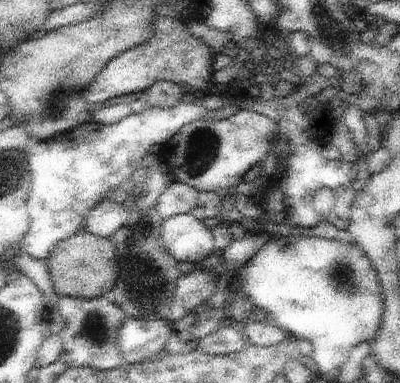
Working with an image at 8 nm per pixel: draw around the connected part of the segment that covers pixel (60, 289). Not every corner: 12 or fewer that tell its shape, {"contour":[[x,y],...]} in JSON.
{"contour":[[83,230],[47,260],[58,296],[94,299],[115,286],[111,239]]}

